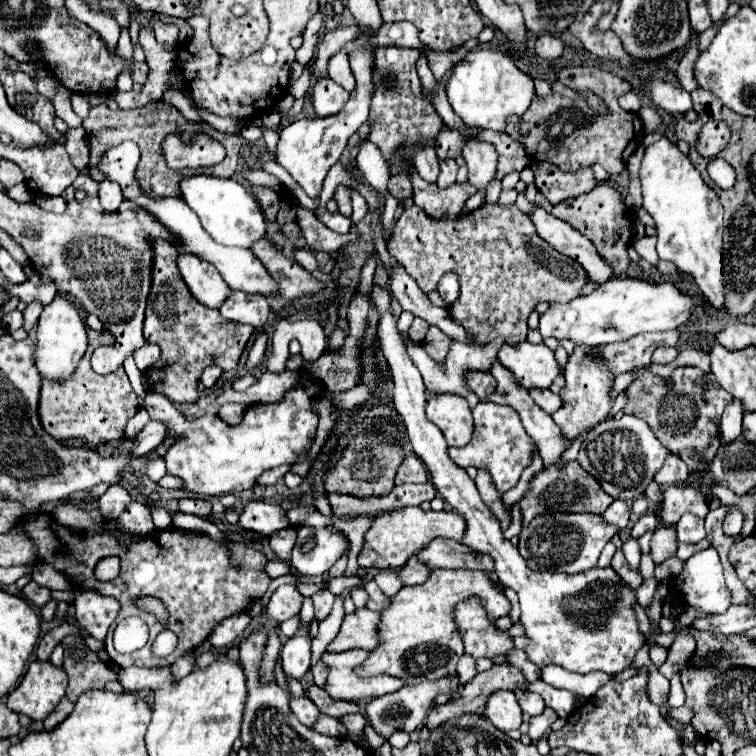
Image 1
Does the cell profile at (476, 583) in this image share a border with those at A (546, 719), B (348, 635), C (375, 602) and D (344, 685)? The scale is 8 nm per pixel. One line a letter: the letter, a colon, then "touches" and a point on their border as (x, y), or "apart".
A: apart
B: touches (376, 633)
C: touches (387, 606)
D: touches (375, 675)

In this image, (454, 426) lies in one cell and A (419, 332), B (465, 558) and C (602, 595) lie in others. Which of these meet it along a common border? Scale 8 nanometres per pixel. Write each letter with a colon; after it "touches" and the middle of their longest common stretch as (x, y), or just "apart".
A: apart
B: apart
C: touches (435, 425)

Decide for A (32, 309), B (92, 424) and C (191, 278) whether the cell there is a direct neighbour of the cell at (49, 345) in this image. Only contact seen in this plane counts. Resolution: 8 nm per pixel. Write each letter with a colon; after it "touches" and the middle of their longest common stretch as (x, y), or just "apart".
A: touches (38, 318)
B: touches (78, 363)
C: apart

